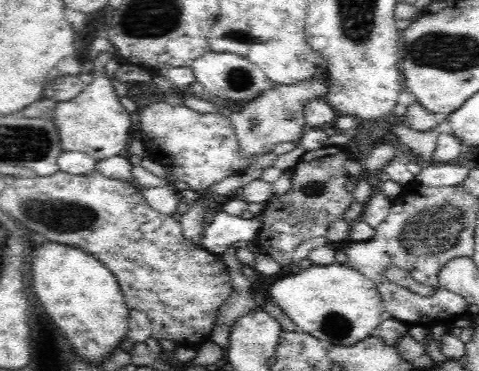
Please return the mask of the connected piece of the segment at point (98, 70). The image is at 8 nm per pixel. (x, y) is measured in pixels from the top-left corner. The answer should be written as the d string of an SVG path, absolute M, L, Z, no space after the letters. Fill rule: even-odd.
M108 52L99 53L93 60L91 74L93 82L85 85L83 92L75 98L59 102L52 112L53 123L59 129L61 148L67 152L83 152L95 160L103 160L121 154L130 144L131 118L130 114L120 104L119 96L113 87L114 80L107 78L105 64L113 58Z

